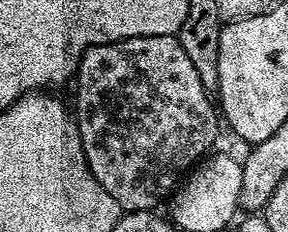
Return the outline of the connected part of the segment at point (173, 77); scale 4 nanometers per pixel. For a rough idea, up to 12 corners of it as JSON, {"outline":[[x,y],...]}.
{"outline":[[173,34],[89,47],[73,117],[97,184],[155,210],[212,149]]}

